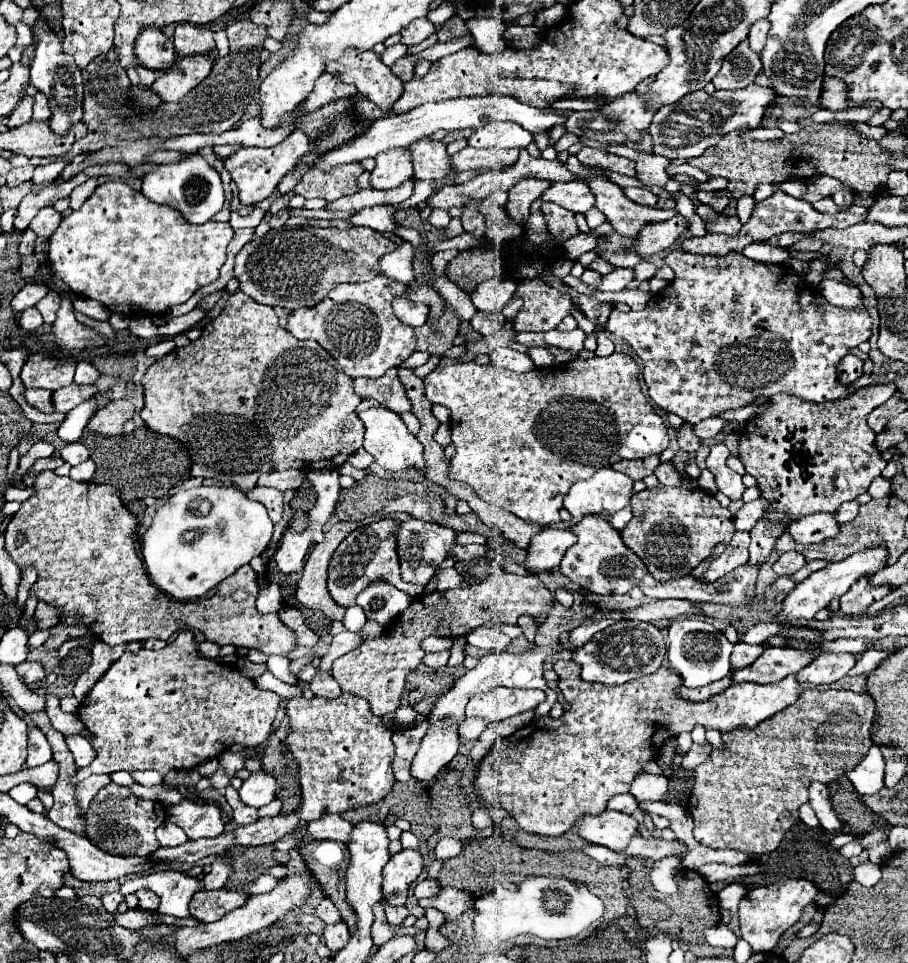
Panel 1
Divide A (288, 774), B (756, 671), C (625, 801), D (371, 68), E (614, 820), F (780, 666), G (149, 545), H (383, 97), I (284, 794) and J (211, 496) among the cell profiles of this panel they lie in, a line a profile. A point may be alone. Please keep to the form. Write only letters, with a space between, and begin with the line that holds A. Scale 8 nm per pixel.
A I
B F
C
D H
E
G J

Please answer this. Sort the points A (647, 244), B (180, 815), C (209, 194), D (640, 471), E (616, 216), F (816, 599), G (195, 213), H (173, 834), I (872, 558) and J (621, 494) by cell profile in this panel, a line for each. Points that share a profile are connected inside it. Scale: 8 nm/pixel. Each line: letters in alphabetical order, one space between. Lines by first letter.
A
B
C G
D
E
F I
H
J

